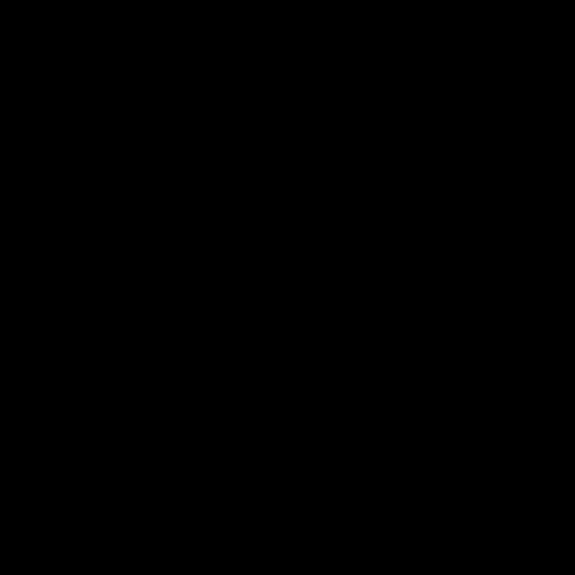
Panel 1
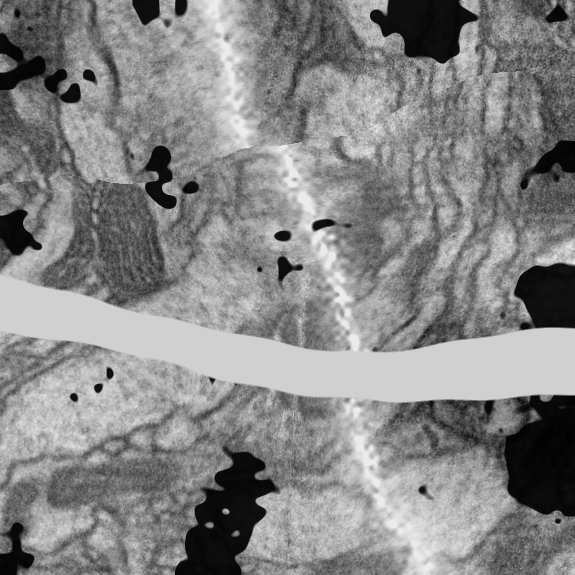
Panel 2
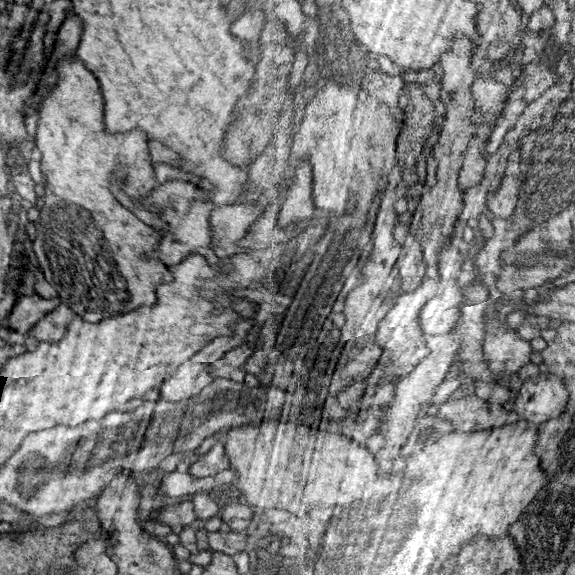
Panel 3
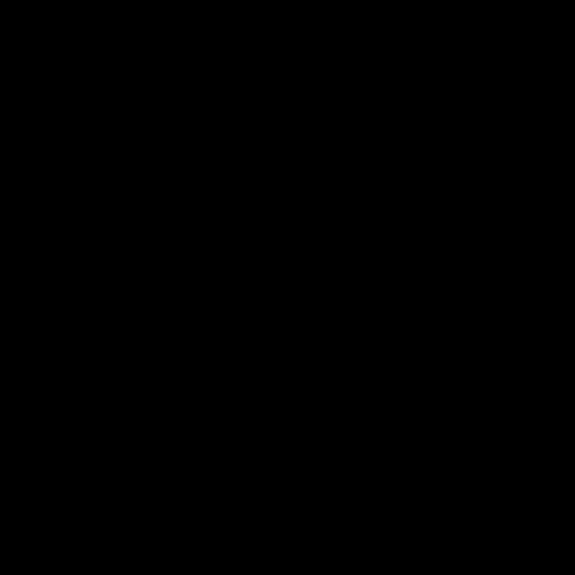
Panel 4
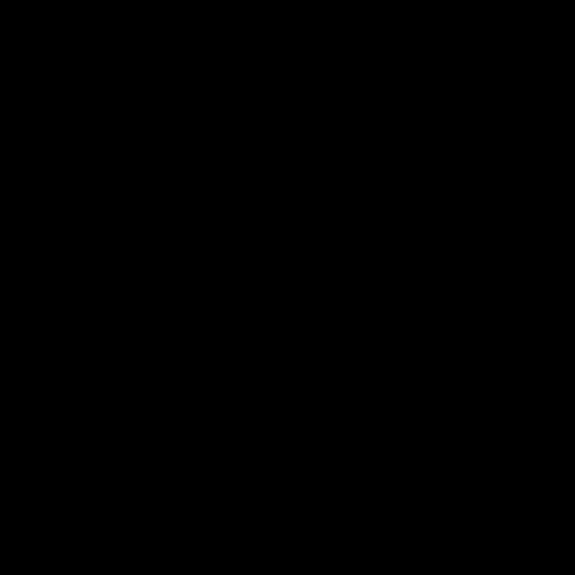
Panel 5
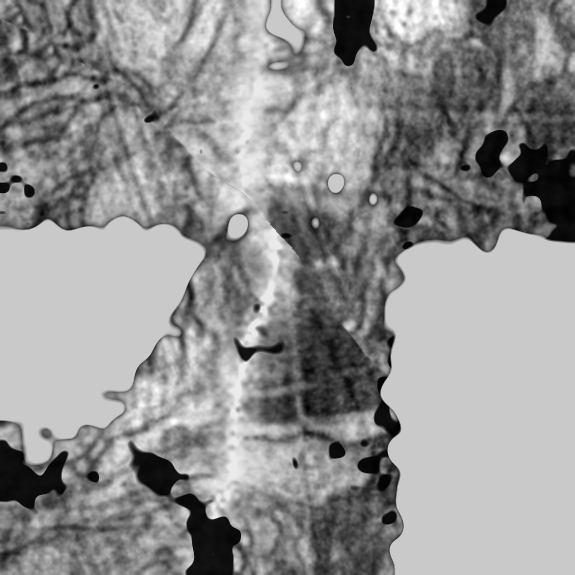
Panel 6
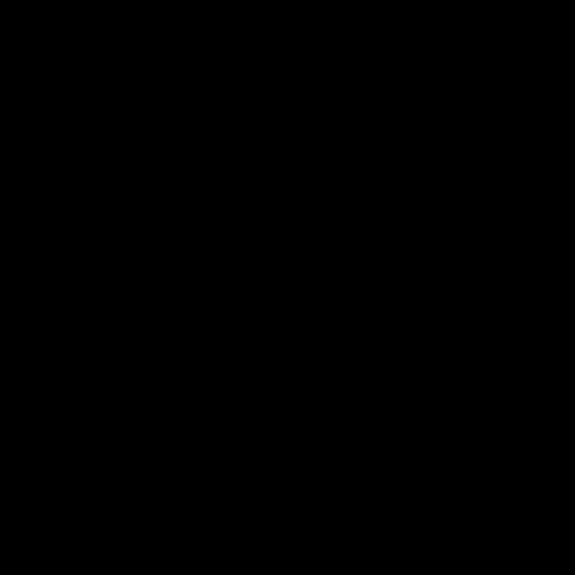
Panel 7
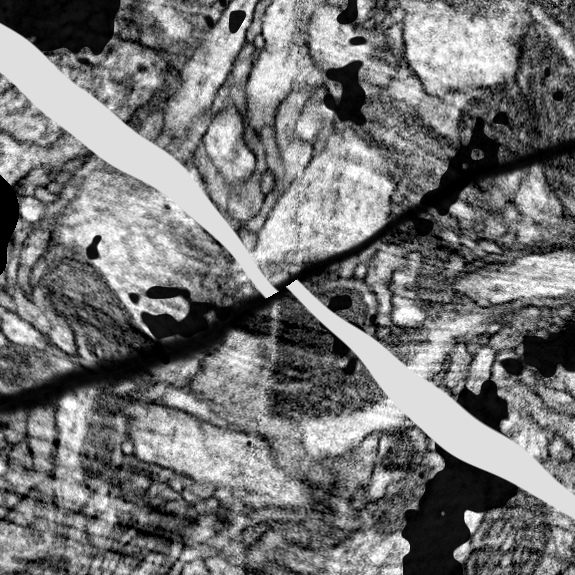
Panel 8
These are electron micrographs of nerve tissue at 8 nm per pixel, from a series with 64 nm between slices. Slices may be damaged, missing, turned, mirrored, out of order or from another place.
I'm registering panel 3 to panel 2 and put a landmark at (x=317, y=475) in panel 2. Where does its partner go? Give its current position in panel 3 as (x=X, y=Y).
(x=325, y=423)

